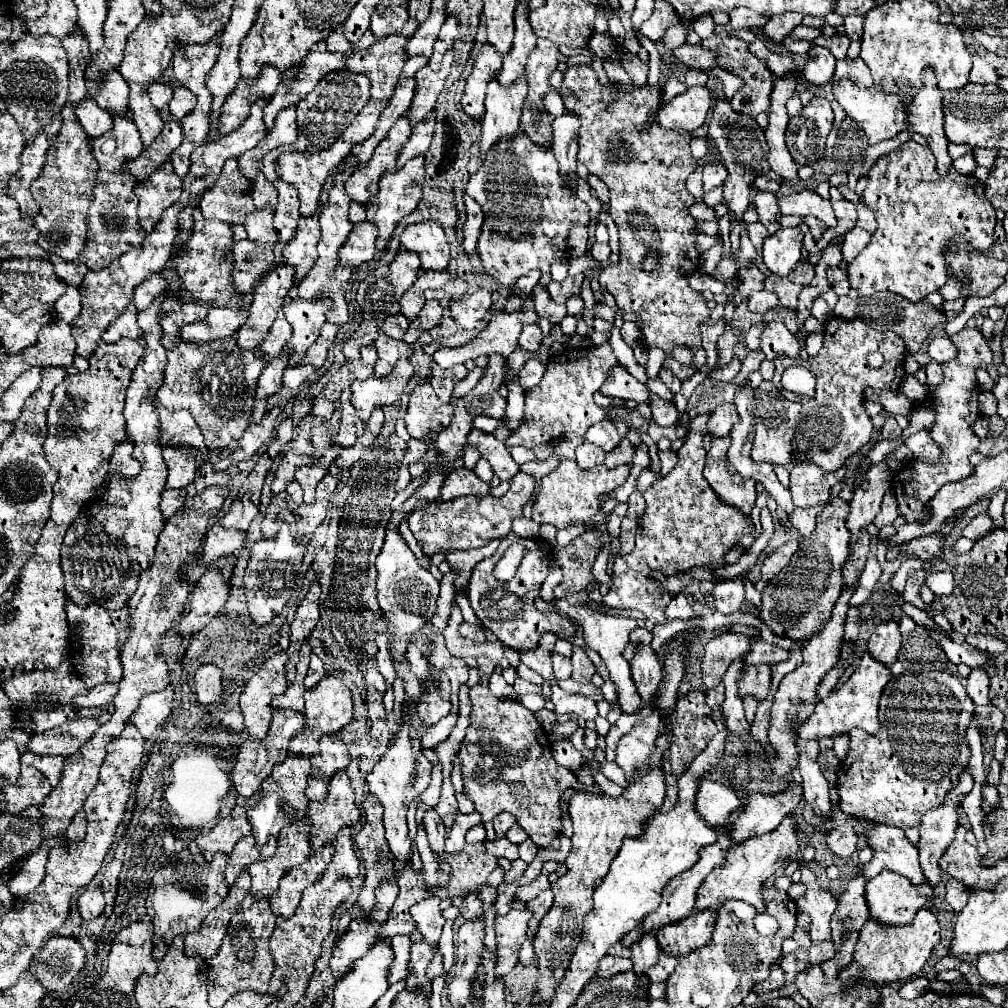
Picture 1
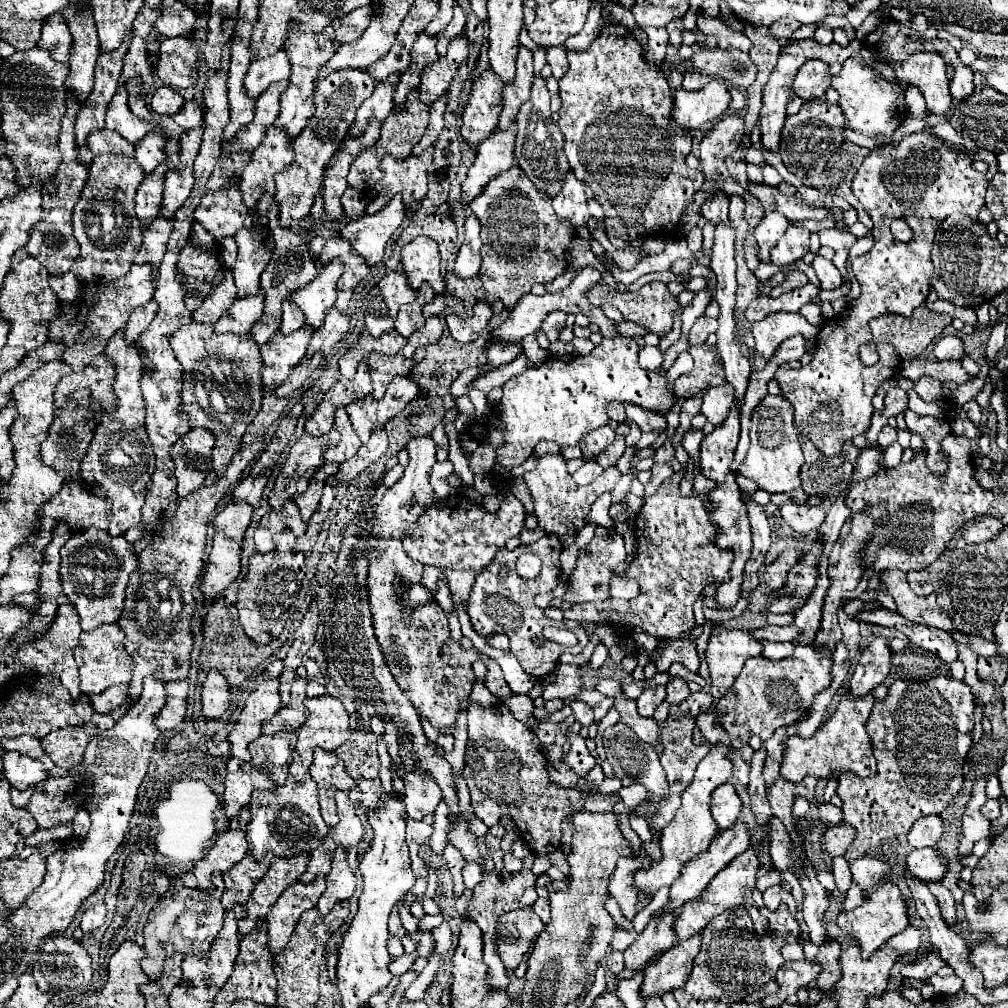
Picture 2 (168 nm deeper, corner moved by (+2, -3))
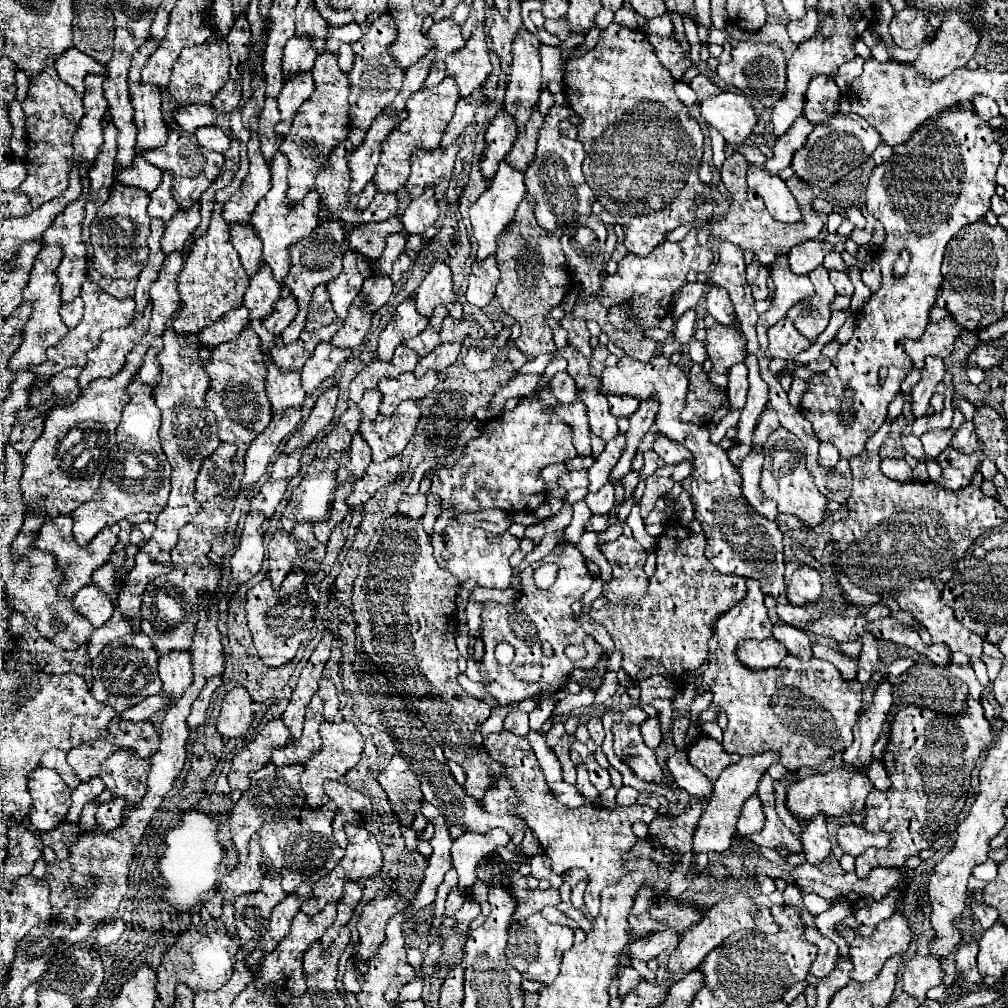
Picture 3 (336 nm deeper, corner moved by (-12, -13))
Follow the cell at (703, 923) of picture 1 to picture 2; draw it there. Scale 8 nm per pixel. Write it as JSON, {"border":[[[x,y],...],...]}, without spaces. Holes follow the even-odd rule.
{"border":[[[693,934],[693,938],[669,948],[661,958],[657,958],[657,962],[645,966],[645,982],[641,986],[641,994],[665,994],[673,988],[681,988],[691,974],[691,966],[699,954],[699,948],[701,934]]]}

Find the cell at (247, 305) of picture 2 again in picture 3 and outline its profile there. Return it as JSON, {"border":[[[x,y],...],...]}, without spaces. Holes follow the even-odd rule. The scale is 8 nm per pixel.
{"border":[[[285,294],[277,300],[273,314],[263,320],[263,326],[267,330],[271,330],[275,336],[279,336],[291,324],[295,314],[297,314],[297,300],[295,300],[295,296]]]}

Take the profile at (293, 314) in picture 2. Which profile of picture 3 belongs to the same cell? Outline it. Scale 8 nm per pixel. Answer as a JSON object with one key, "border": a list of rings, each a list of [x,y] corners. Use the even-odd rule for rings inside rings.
{"border":[[[317,286],[313,290],[313,298],[309,302],[309,314],[307,314],[305,330],[315,332],[315,330],[331,324],[333,320],[335,320],[335,312],[331,308],[331,298],[327,296],[327,288]]]}

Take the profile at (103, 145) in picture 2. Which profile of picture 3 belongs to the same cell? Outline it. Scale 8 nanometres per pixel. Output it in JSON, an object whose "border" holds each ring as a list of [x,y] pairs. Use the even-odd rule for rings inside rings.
{"border":[[[135,156],[133,164],[127,170],[117,172],[115,176],[119,182],[133,186],[133,188],[139,188],[151,196],[151,192],[155,192],[155,188],[161,184],[163,174],[159,168],[155,168],[147,160],[141,160],[141,156]]]}

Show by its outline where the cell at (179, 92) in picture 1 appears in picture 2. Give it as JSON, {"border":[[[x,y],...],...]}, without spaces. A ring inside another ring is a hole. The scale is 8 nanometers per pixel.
{"border":[[[185,100],[185,106],[173,114],[173,120],[183,128],[183,130],[189,130],[189,128],[195,128],[195,126],[201,126],[203,120],[201,120],[203,112],[201,112],[201,106],[193,100]]]}

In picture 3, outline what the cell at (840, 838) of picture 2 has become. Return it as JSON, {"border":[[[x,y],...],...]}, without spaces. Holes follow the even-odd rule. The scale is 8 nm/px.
{"border":[[[847,824],[847,826],[841,826],[841,830],[837,832],[837,842],[843,852],[859,856],[871,846],[881,846],[877,836],[881,834],[869,834],[859,824]]]}

